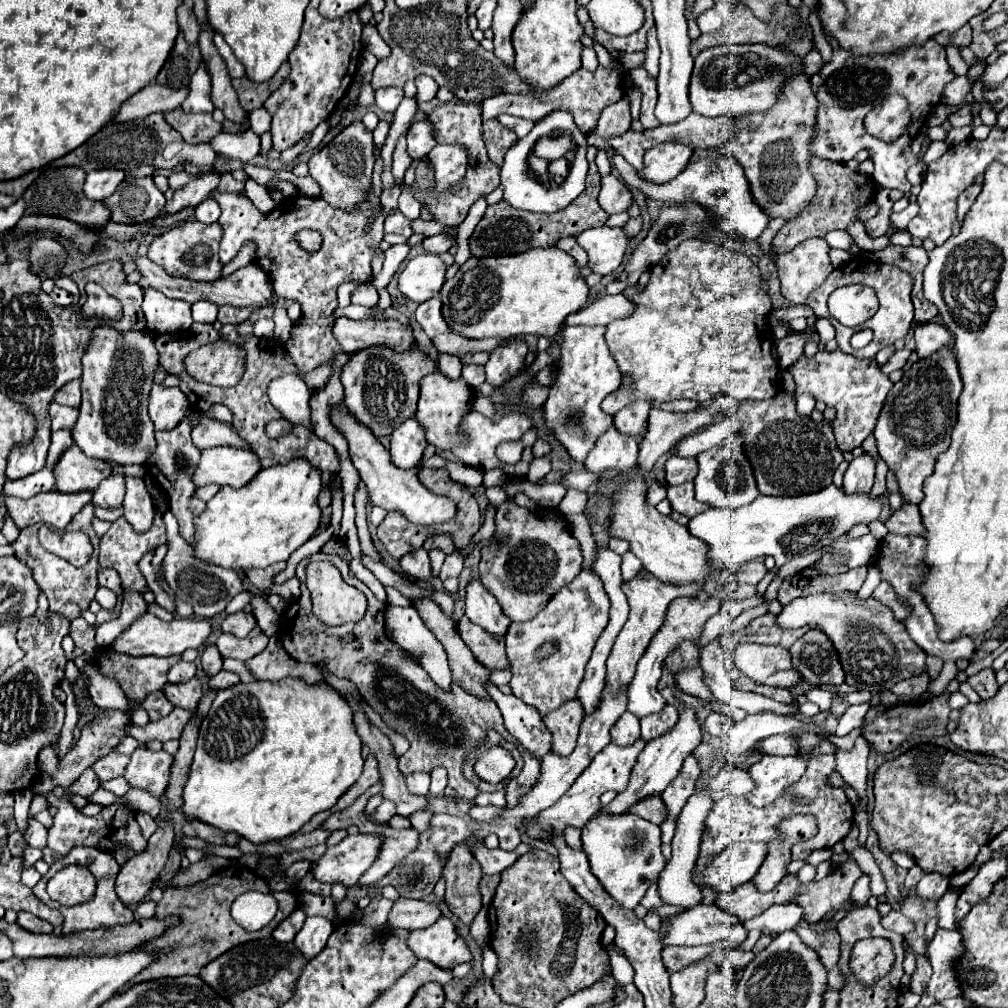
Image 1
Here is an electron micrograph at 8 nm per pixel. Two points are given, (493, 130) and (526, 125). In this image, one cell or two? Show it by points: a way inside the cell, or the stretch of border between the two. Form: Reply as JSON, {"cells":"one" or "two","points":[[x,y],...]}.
{"cells":"two","points":[[498,119],[500,121],[500,124],[503,124],[506,128],[513,130],[519,139]]}

